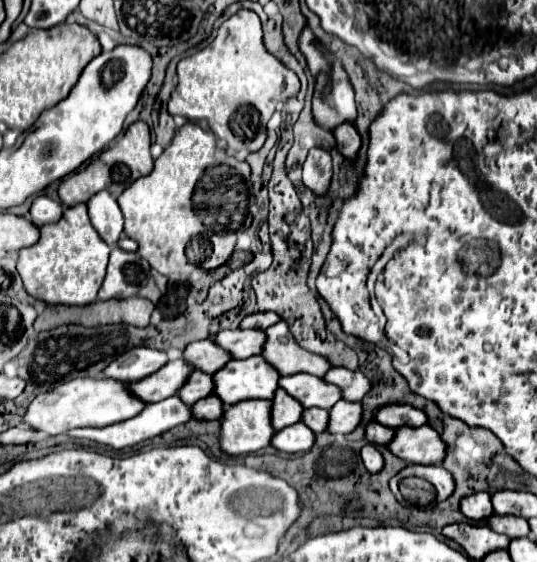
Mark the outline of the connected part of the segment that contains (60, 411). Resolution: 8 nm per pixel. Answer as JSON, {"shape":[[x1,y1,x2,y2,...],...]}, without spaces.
{"shape":[[75,378,31,400,23,422,33,430,45,430,47,436,65,434,71,428,99,428,129,420,143,410,143,402,127,392,127,384,111,378]]}

